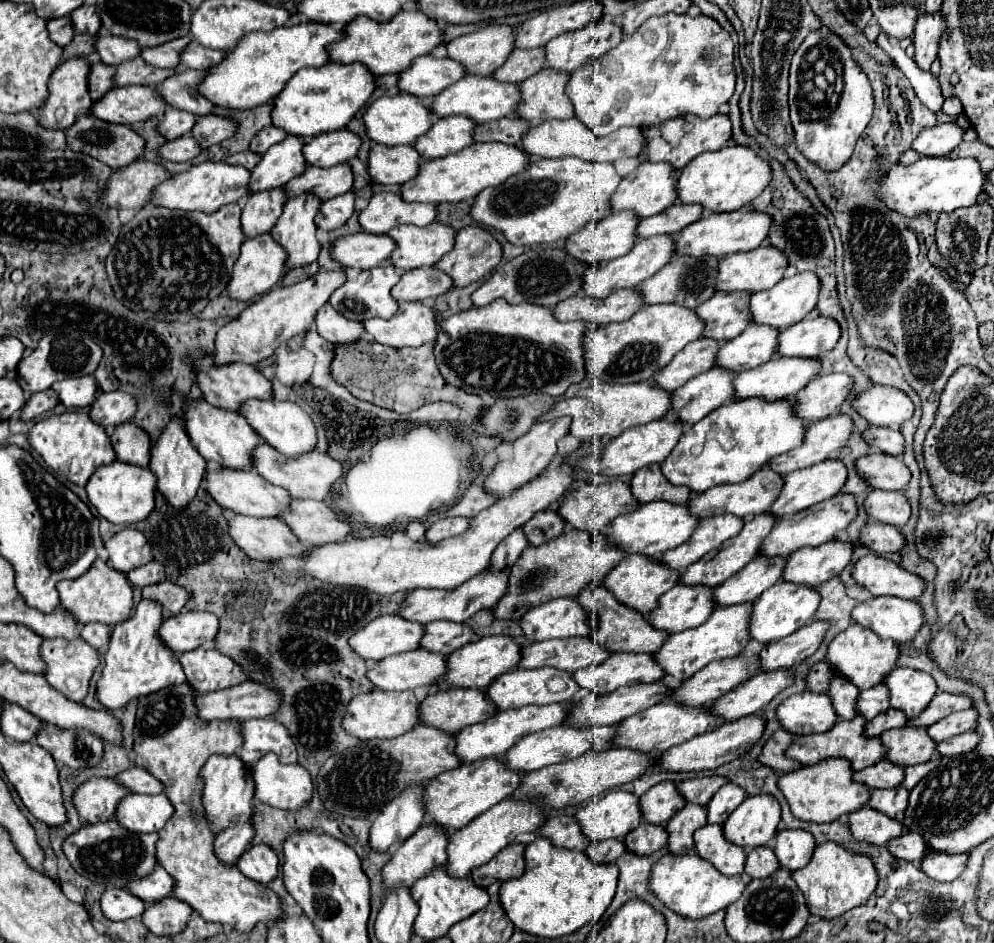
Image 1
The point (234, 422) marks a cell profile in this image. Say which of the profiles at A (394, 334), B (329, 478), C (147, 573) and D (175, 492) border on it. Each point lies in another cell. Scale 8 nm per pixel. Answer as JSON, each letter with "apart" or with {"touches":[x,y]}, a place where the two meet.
{"A":"apart","B":{"touches":[253,453]},"C":"apart","D":{"touches":[191,441]}}

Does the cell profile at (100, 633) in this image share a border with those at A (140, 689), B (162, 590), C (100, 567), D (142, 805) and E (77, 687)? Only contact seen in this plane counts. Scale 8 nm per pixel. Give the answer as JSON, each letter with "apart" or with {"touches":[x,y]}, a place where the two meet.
{"A":{"touches":[109,639]},"B":"apart","C":{"touches":[98,622]},"D":"apart","E":{"touches":[88,643]}}

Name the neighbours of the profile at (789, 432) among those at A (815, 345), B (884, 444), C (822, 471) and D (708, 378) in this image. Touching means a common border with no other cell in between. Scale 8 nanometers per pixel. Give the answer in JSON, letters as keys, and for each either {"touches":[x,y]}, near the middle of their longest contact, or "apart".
{"A":"apart","B":"apart","C":"apart","D":{"touches":[710,412]}}

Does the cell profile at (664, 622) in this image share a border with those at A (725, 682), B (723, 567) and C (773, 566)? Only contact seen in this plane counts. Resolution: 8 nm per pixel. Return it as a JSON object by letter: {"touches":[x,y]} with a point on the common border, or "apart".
{"A":"apart","B":{"touches":[697,584]},"C":{"touches":[712,597]}}

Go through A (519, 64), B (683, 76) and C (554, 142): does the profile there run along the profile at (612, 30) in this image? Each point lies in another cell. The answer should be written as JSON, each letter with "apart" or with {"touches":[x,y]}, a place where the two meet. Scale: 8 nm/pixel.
{"A":{"touches":[544,56]},"B":{"touches":[610,48]},"C":"apart"}

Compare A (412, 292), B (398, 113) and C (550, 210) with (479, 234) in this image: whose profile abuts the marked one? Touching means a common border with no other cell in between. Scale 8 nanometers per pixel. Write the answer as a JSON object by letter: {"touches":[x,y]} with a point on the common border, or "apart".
{"A":{"touches":[446,273]},"B":"apart","C":{"touches":[483,226]}}

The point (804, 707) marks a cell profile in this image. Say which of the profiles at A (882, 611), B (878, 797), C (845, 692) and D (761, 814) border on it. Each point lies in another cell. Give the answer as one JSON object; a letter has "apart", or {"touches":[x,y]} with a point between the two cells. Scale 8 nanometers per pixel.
{"A":"apart","B":"apart","C":{"touches":[832,705]},"D":"apart"}

